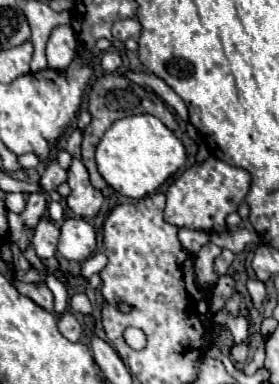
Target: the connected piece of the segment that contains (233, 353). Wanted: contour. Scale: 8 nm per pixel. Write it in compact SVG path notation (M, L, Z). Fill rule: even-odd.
M246 339L244 343L234 343L230 349L230 361L244 363L248 359L248 349L250 349L250 339Z

